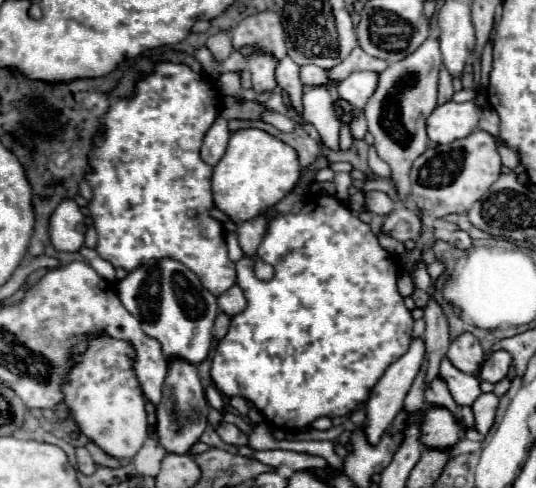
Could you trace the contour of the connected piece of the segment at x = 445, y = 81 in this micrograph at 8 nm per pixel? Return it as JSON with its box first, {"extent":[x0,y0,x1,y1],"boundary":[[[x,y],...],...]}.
{"extent":[438,68,454,104],"boundary":[[[442,68],[442,74],[440,74],[440,80],[438,80],[438,104],[444,104],[452,98],[454,94],[454,88],[452,88],[452,76],[448,74],[446,68]]]}

